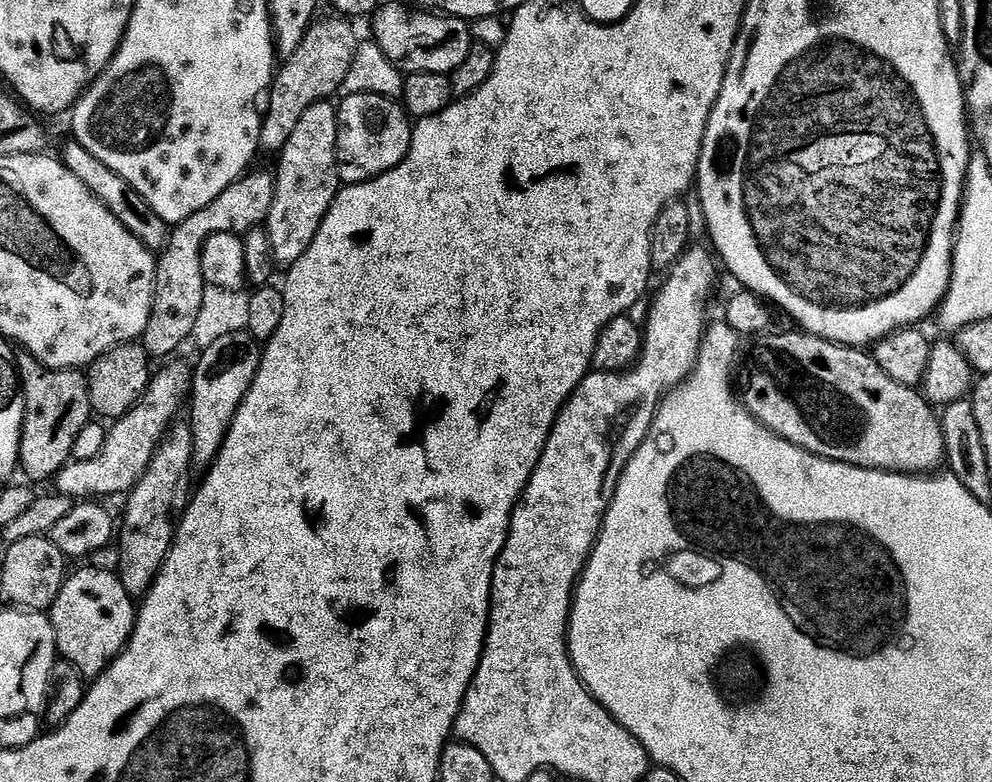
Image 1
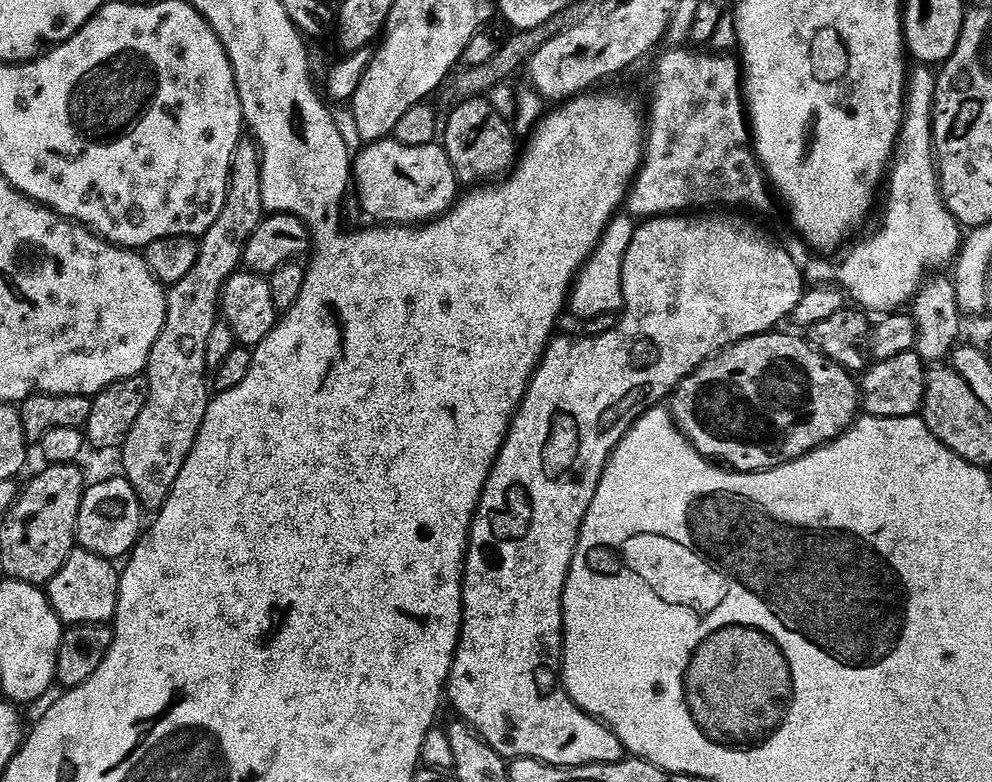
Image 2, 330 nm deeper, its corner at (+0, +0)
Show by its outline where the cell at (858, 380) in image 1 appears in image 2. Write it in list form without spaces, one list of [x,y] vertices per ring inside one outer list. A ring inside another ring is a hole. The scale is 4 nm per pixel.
[[[773,330],[764,332],[761,336],[748,336],[745,340],[731,344],[723,352],[717,352],[701,368],[697,368],[695,372],[688,375],[670,397],[670,411],[672,419],[676,421],[677,428],[688,437],[690,443],[703,456],[707,456],[713,462],[723,462],[733,472],[765,472],[767,468],[779,468],[782,464],[788,464],[792,460],[800,459],[801,456],[807,456],[808,453],[824,447],[825,444],[831,444],[832,441],[848,431],[861,411],[860,386],[853,373],[838,366],[829,356],[823,356],[803,335],[800,335],[801,337],[791,336],[788,332],[780,331]]]

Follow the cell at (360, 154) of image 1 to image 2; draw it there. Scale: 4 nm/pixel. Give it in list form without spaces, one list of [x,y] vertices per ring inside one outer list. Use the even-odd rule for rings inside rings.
[[[394,138],[387,140],[374,140],[363,145],[364,149],[360,153],[355,153],[354,156],[354,196],[360,199],[360,208],[369,216],[369,221],[379,222],[384,226],[419,226],[427,224],[444,215],[458,199],[458,181],[454,174],[454,166],[450,166],[450,158],[446,154],[446,150],[439,143],[427,144],[426,146],[406,146],[402,142],[398,142]]]

